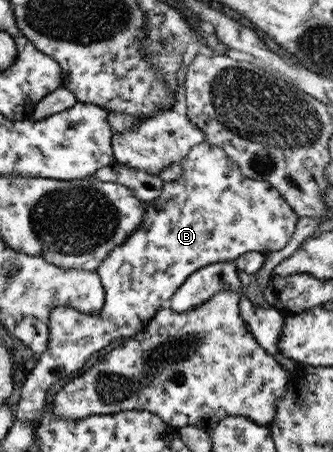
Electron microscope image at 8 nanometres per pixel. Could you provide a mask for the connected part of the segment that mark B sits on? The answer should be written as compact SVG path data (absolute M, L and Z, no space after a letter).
M207 140L193 146L188 152L186 157L182 159L182 175L174 181L164 183L162 187L162 193L158 195L155 199L152 199L146 203L146 215L140 223L140 227L130 235L119 247L114 247L108 256L104 259L104 262L100 263L97 273L100 275L102 286L104 287L105 298L104 306L102 311L96 316L86 316L84 313L79 312L76 309L59 306L56 307L49 317L49 344L47 350L40 355L40 360L33 367L28 369L28 377L25 380L24 384L24 395L23 395L23 406L18 413L18 417L22 420L40 420L46 412L45 406L45 397L44 392L50 389L50 386L54 382L58 382L58 372L60 372L60 378L64 376L68 377L72 374L77 374L81 370L82 366L86 364L86 361L98 351L106 348L114 340L126 340L136 335L136 332L140 332L142 328L156 315L156 312L159 312L162 309L162 302L170 300L174 296L175 292L182 286L182 283L190 274L194 274L198 268L204 268L206 264L216 264L216 262L234 262L242 254L248 252L260 252L265 255L273 253L276 251L281 251L288 242L290 242L291 236L296 230L296 225L298 222L298 216L296 212L292 210L292 207L281 197L280 192L276 190L270 183L267 183L263 180L254 180L250 177L244 176L242 170L238 168L238 164L230 160L229 156L222 150L222 148L215 147L212 143L209 143Z

